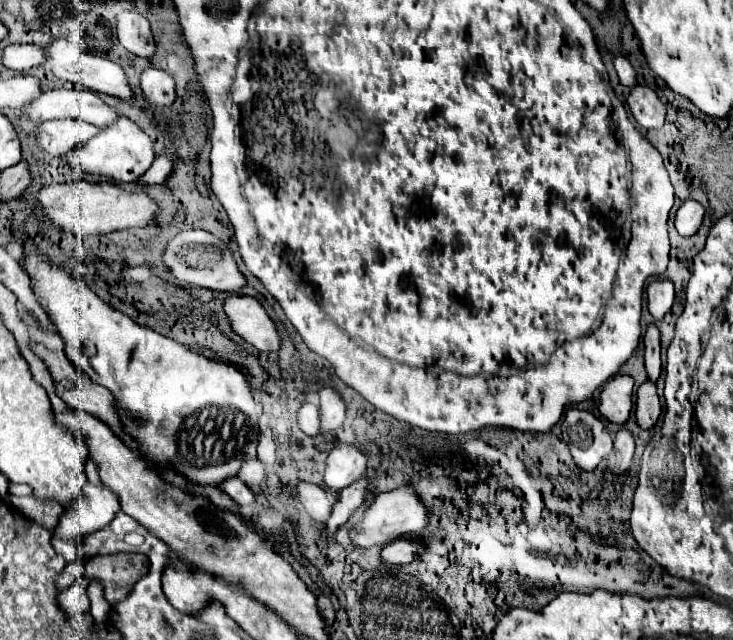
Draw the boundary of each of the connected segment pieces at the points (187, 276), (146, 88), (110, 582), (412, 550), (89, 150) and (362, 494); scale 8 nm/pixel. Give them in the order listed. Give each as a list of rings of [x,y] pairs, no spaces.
[[[182,231],[174,239],[168,241],[162,257],[164,265],[170,269],[172,277],[182,287],[202,287],[202,289],[214,289],[214,291],[238,291],[246,285],[244,275],[238,271],[236,261],[232,257],[232,251],[224,247],[220,239],[206,231]]]
[[[146,69],[140,75],[140,89],[142,95],[146,99],[146,103],[154,109],[162,109],[168,107],[170,103],[174,103],[174,79],[158,69]]]
[[[118,553],[90,559],[84,565],[84,579],[86,581],[98,579],[104,587],[104,599],[110,605],[114,605],[130,595],[132,585],[140,577],[144,577],[148,569],[150,561],[146,559],[146,555]]]
[[[394,541],[390,545],[386,545],[382,551],[380,551],[380,559],[382,563],[388,563],[388,565],[408,565],[410,561],[416,559],[416,555],[424,549],[424,543],[420,541]]]
[[[120,117],[118,121],[100,129],[100,133],[94,139],[78,145],[74,151],[64,155],[64,161],[72,171],[78,173],[104,175],[116,183],[134,183],[142,173],[150,169],[154,157],[156,155],[150,137],[142,129],[138,129],[136,123],[132,123],[126,117]]]
[[[360,479],[358,483],[346,487],[346,489],[342,489],[342,491],[338,493],[336,505],[334,505],[330,517],[324,521],[324,527],[322,527],[322,531],[320,531],[320,537],[322,537],[324,541],[328,541],[328,539],[336,533],[336,529],[338,529],[340,525],[344,525],[344,523],[350,519],[350,515],[352,515],[358,507],[362,507],[362,503],[364,503],[364,499],[366,499],[366,487],[368,487],[366,479]]]

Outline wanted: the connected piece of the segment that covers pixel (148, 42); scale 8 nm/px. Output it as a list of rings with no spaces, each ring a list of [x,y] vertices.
[[[124,11],[116,15],[116,33],[120,45],[138,57],[150,57],[156,49],[148,19],[136,11]]]

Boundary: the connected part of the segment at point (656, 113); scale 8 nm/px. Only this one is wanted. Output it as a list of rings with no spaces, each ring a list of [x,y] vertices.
[[[636,85],[628,95],[628,105],[630,105],[634,119],[644,129],[660,129],[664,125],[666,107],[658,99],[654,89],[644,87],[644,85]]]

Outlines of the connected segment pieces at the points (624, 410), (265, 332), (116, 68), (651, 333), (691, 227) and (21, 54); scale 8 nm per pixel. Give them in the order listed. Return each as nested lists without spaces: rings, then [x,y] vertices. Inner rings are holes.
[[[616,375],[604,383],[598,399],[598,415],[614,425],[624,425],[632,409],[634,381],[628,375]]]
[[[230,295],[224,299],[224,313],[232,333],[240,335],[260,353],[278,351],[280,337],[276,325],[266,315],[266,309],[260,301],[246,295]]]
[[[64,39],[50,41],[46,45],[46,61],[42,63],[42,67],[48,69],[54,77],[58,77],[62,81],[72,81],[86,89],[106,93],[106,95],[112,95],[112,97],[118,97],[124,101],[132,101],[132,93],[130,93],[124,69],[118,63],[114,63],[106,57],[100,57],[100,55],[94,55],[92,51],[86,51],[84,47],[78,47],[70,41],[64,41]]]
[[[654,323],[648,325],[644,335],[644,367],[648,373],[648,381],[656,383],[662,367],[660,367],[660,331]]]
[[[684,201],[676,213],[676,231],[682,235],[682,237],[690,237],[690,235],[696,235],[696,231],[700,229],[700,223],[702,223],[702,217],[704,217],[704,207],[698,203],[698,201]]]
[[[10,45],[2,49],[2,65],[12,71],[28,71],[44,61],[40,45]]]

